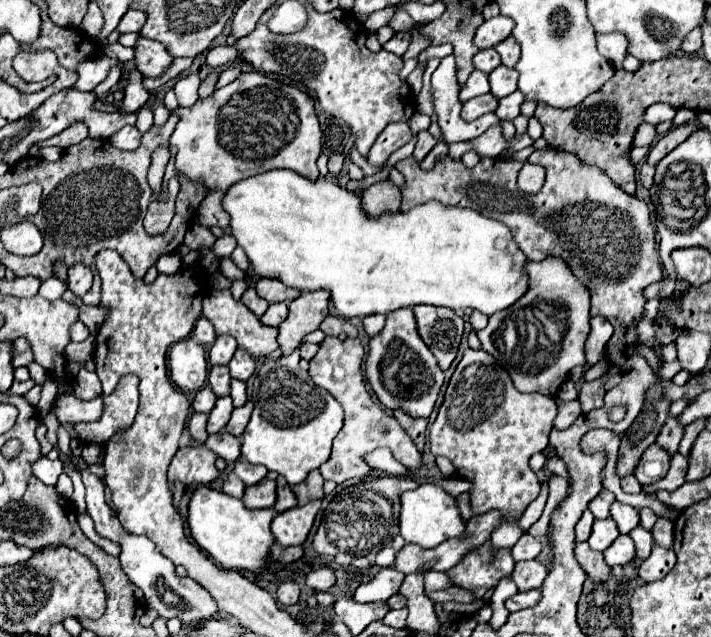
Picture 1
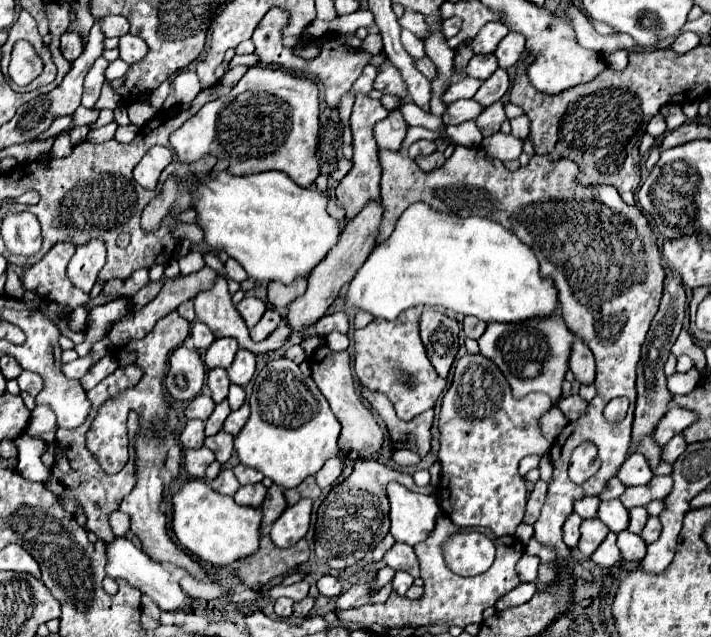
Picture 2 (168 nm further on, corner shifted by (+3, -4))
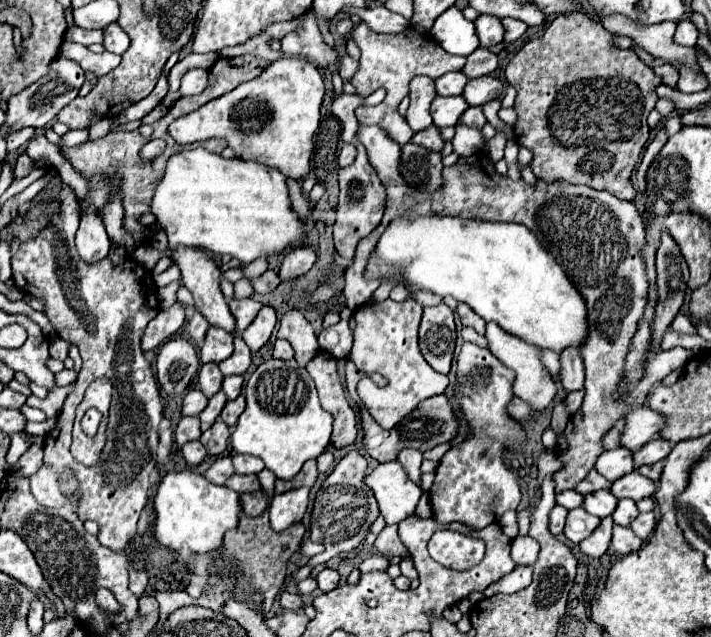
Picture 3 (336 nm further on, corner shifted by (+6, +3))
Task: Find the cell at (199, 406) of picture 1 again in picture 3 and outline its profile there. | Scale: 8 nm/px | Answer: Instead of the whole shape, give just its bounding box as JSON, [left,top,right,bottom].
[182,389,208,415]

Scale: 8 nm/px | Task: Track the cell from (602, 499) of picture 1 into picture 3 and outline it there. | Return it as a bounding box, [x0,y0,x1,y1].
[556,491,582,511]

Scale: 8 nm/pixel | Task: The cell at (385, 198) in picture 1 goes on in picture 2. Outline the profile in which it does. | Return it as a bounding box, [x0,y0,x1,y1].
[287,202,385,332]

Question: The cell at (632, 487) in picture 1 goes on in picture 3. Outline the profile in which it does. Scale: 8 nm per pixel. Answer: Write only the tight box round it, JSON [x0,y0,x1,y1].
[574,469,612,495]

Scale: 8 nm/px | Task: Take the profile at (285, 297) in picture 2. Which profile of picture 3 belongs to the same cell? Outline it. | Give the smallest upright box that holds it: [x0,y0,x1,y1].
[280,245,316,281]

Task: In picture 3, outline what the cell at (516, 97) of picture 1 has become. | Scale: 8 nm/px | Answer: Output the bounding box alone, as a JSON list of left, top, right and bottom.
[458,107,486,129]

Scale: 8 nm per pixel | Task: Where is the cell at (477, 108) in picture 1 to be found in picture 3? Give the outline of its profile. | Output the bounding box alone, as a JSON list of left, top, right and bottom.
[430,95,468,129]

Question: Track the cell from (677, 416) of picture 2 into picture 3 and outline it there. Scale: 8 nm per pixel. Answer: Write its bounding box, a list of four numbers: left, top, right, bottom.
[620,405,664,451]

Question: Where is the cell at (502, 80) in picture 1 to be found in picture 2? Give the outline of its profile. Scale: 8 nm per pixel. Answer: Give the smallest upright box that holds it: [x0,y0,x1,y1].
[473,68,511,106]

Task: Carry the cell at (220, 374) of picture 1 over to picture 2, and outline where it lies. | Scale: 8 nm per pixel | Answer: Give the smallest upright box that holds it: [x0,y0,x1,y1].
[207,368,229,404]

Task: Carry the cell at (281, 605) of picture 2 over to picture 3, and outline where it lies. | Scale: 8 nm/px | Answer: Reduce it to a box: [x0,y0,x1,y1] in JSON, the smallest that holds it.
[280,591,304,611]

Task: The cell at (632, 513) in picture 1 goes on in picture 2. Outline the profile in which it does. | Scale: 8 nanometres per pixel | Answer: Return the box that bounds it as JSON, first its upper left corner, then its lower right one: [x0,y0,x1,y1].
[597,500,629,534]

